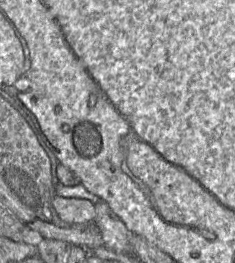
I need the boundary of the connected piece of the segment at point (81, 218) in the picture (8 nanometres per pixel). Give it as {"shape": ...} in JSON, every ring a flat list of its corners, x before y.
{"shape":[[55,195,52,207,62,221,71,225,92,224,96,218,94,203,87,199,66,198]]}

